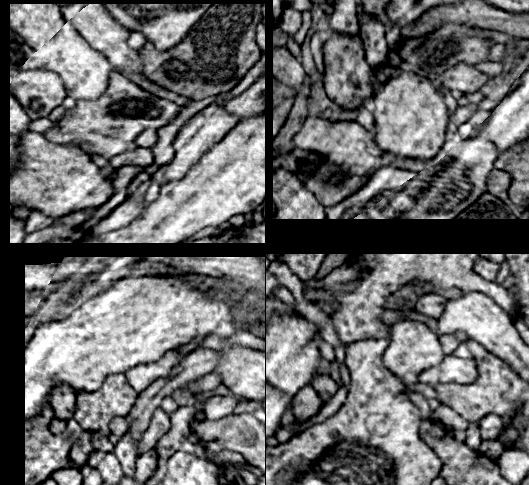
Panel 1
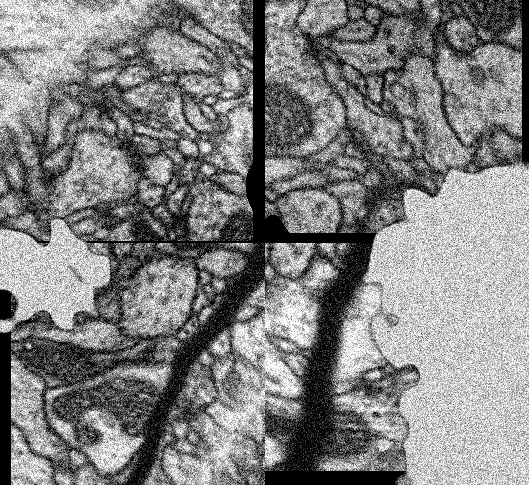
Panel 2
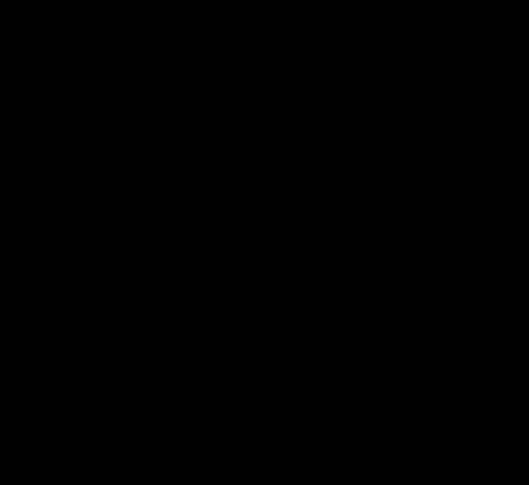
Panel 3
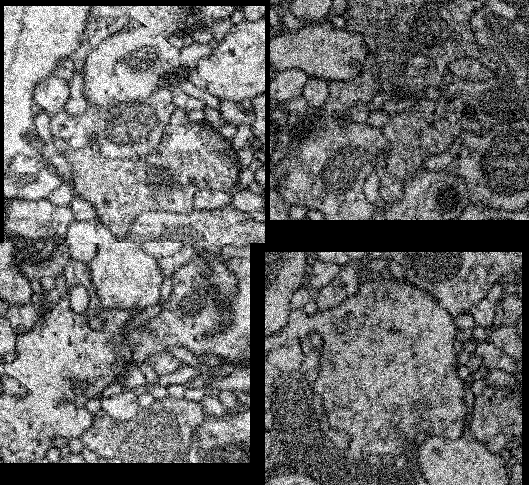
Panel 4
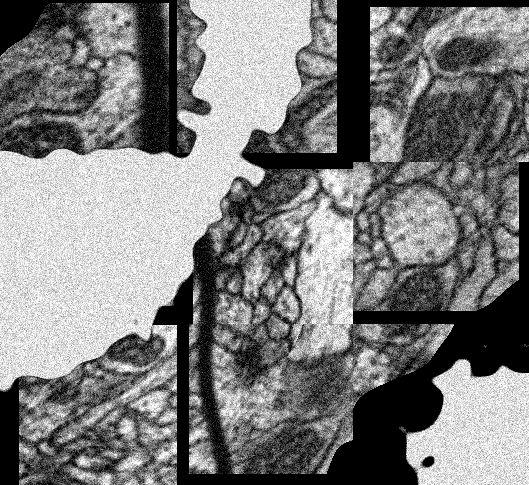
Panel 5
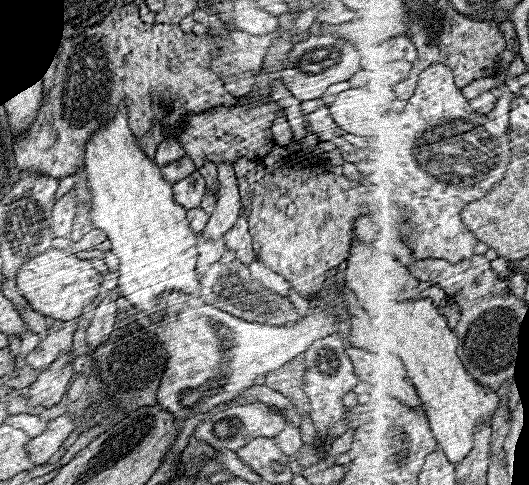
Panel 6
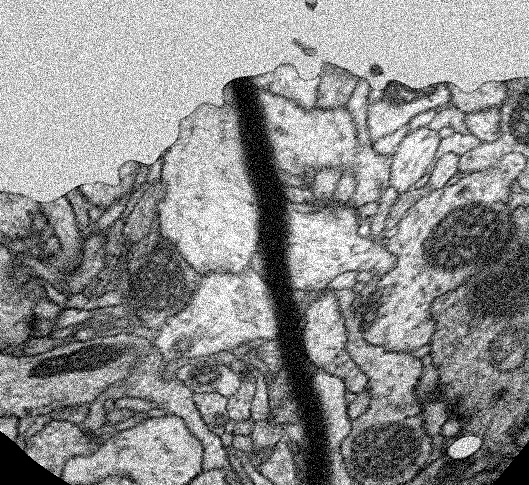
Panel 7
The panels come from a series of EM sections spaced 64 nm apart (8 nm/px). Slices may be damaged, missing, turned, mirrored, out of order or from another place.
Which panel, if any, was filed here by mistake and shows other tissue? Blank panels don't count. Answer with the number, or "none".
4

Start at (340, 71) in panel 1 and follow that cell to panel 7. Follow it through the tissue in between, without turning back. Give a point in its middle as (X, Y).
(9, 210)

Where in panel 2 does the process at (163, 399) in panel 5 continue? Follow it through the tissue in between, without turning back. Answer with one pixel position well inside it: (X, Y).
(150, 195)

